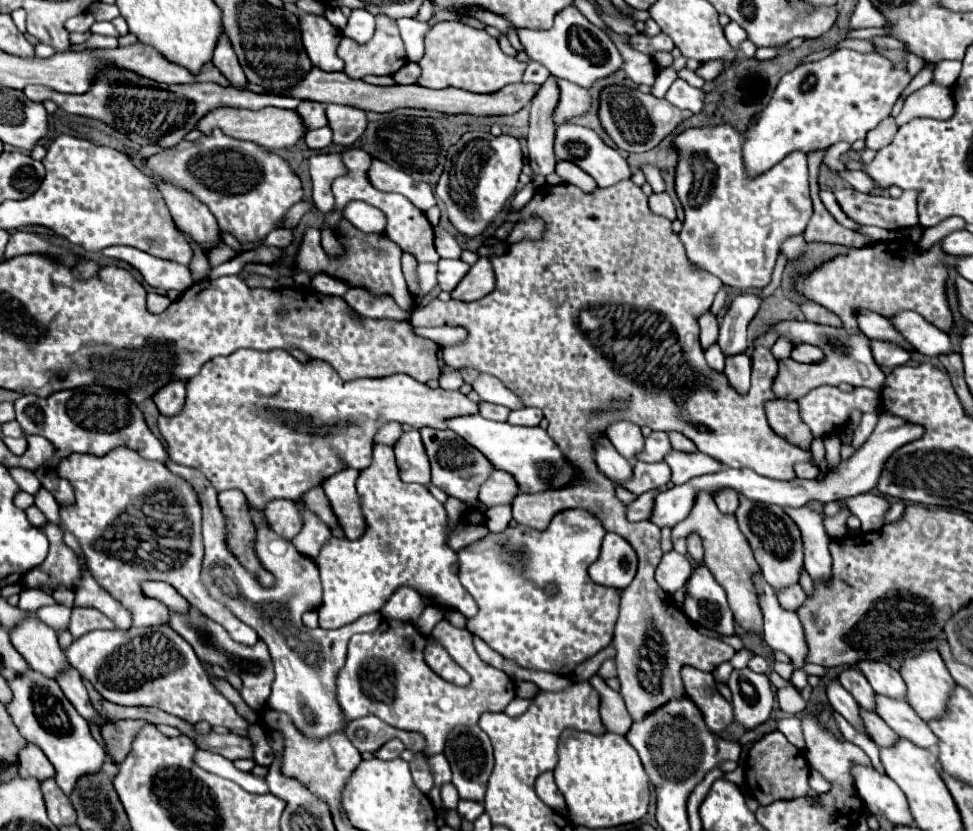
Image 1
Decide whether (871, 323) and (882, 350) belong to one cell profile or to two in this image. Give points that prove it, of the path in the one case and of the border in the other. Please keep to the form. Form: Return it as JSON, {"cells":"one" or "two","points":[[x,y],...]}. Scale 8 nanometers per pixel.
{"cells":"two","points":[[870,340],[891,340],[893,343],[902,344],[902,346],[905,346],[910,352],[912,352]]}

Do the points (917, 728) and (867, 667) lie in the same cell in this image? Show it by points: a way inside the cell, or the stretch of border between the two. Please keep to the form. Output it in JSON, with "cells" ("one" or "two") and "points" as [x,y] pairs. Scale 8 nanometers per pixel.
{"cells":"two","points":[[875,693],[886,695],[891,699],[905,700]]}

